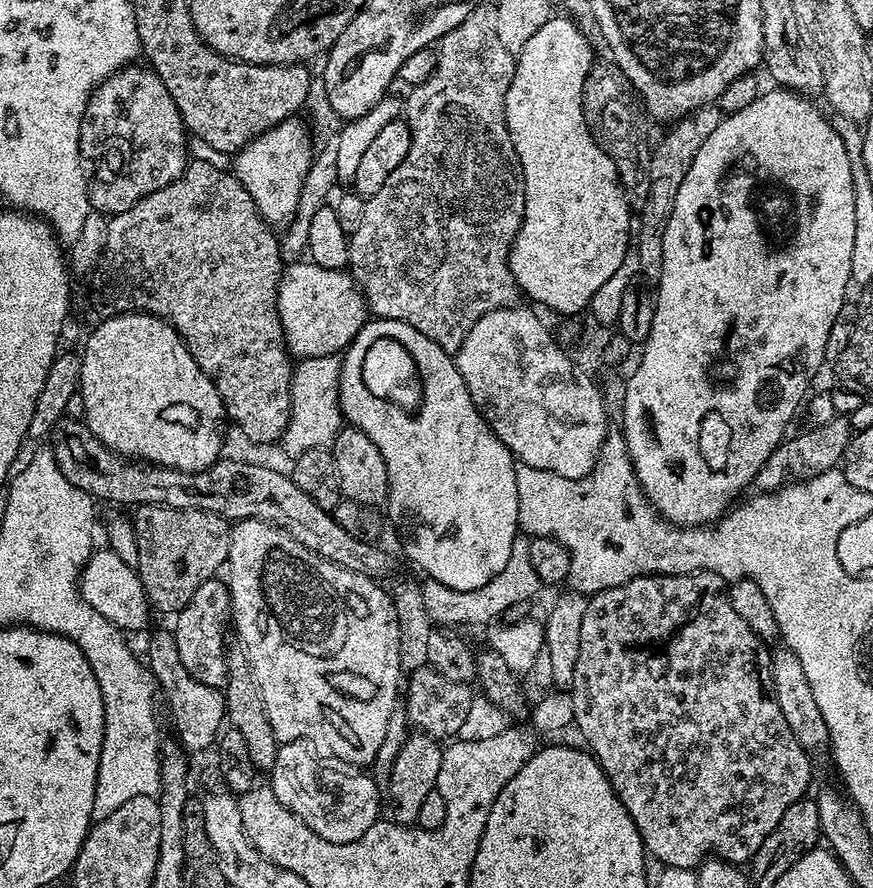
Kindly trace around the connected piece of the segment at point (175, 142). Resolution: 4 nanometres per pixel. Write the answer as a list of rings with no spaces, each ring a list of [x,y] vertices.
[[[138,64],[119,68],[96,86],[80,123],[80,165],[88,183],[88,200],[95,211],[105,214],[130,210],[134,202],[170,186],[190,163],[190,136],[170,90],[151,66],[139,68]]]

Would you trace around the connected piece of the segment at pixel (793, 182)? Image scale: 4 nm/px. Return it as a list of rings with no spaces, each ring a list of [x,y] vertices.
[[[791,90],[775,91],[764,92],[745,108],[729,116],[727,113],[718,130],[698,146],[698,154],[694,154],[694,162],[690,162],[690,170],[686,170],[686,178],[682,178],[682,186],[678,186],[678,198],[674,198],[674,210],[670,210],[666,234],[662,238],[662,278],[654,288],[654,326],[650,326],[650,334],[642,345],[644,353],[640,361],[639,356],[635,361],[636,369],[624,388],[622,431],[640,489],[661,516],[685,528],[708,526],[721,519],[737,503],[736,495],[755,481],[766,458],[770,458],[785,439],[792,415],[799,408],[801,411],[809,395],[808,383],[815,378],[820,367],[825,367],[826,338],[830,334],[830,326],[834,326],[834,318],[838,318],[838,310],[842,310],[846,303],[844,291],[852,280],[856,219],[854,178],[850,174],[846,146],[842,138],[838,138],[831,119],[827,115],[824,117],[809,97]]]

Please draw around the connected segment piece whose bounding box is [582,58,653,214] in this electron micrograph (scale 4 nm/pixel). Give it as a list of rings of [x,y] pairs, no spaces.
[[[605,58],[605,60],[597,59],[592,65],[592,69],[588,71],[588,77],[584,83],[584,89],[582,90],[582,106],[584,107],[584,121],[588,123],[588,129],[592,131],[592,137],[596,139],[596,143],[599,144],[600,149],[602,149],[607,156],[612,159],[614,166],[616,167],[616,173],[620,179],[620,185],[624,191],[624,197],[628,203],[629,209],[633,213],[639,214],[642,209],[646,206],[646,198],[650,198],[650,186],[652,185],[652,179],[650,178],[650,162],[652,161],[652,149],[653,145],[648,144],[648,128],[644,125],[644,120],[646,121],[646,109],[637,93],[636,88],[631,82],[626,78],[626,74],[622,69],[619,68],[615,62],[611,59]]]

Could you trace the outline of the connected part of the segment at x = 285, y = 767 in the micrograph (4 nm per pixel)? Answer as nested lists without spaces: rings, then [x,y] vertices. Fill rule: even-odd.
[[[304,742],[281,743],[270,769],[270,786],[278,802],[282,802],[282,806],[286,806],[298,818],[302,818],[302,822],[306,822],[306,826],[310,826],[314,834],[326,838],[326,842],[335,844],[354,842],[362,838],[362,834],[366,834],[366,830],[370,830],[370,826],[374,826],[381,819],[381,785],[379,788],[364,773],[367,771],[331,768],[330,765],[316,760],[315,754],[317,755]]]

